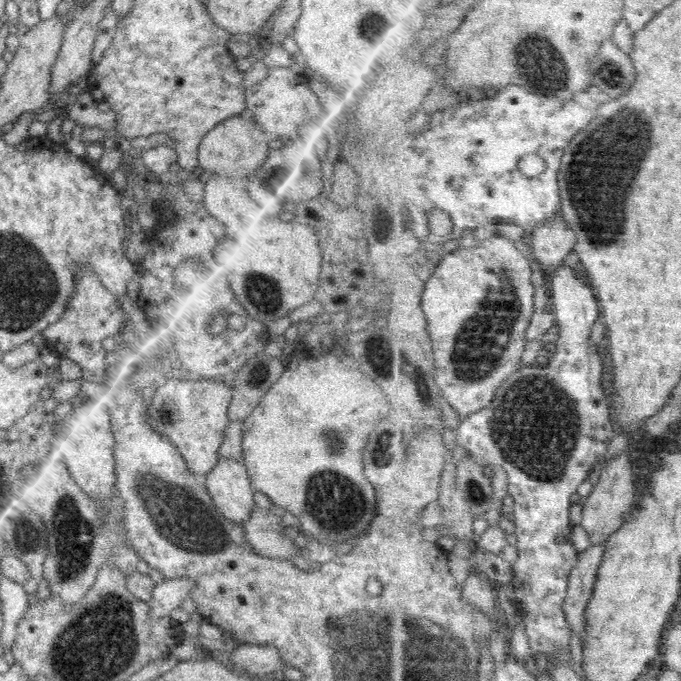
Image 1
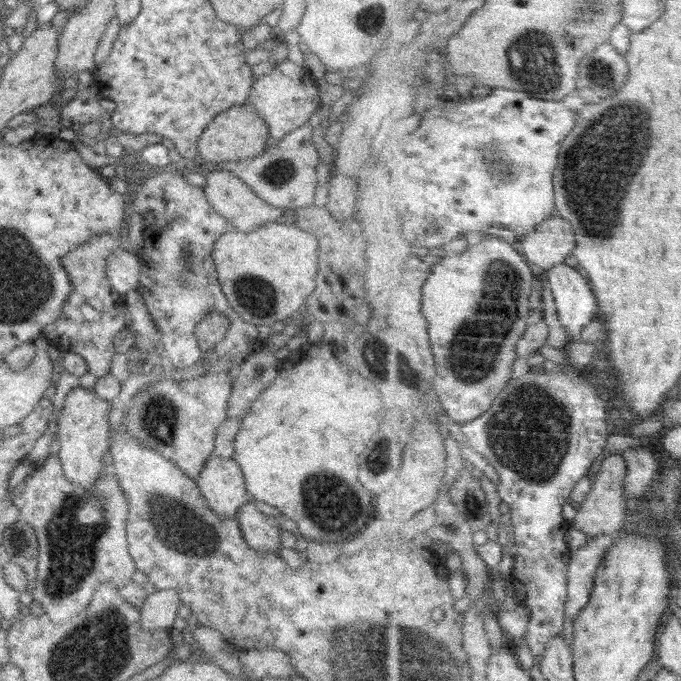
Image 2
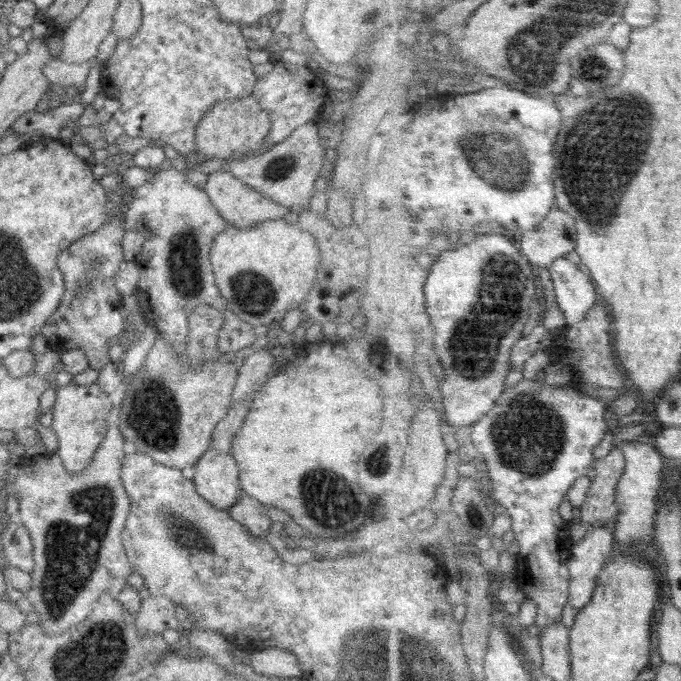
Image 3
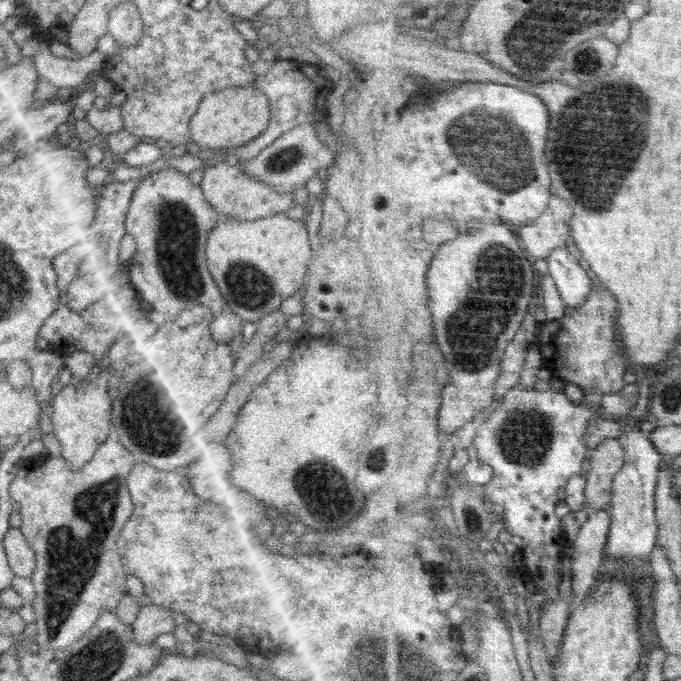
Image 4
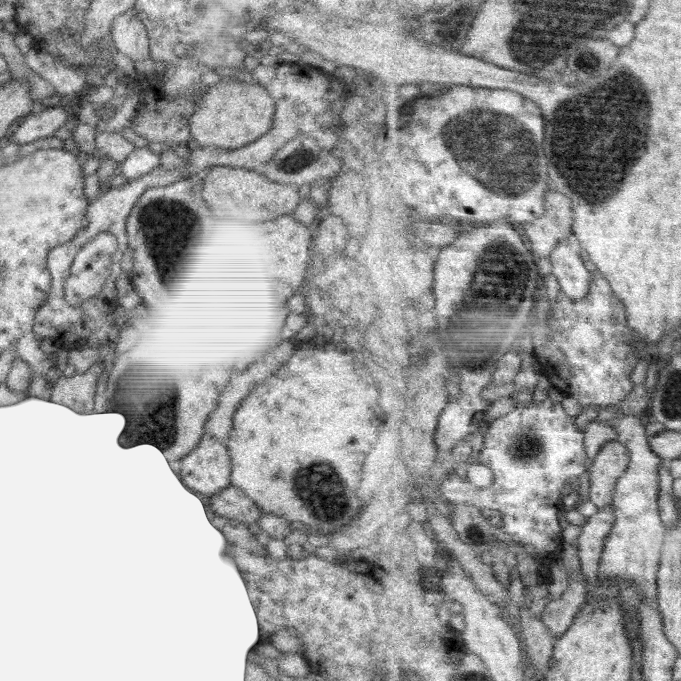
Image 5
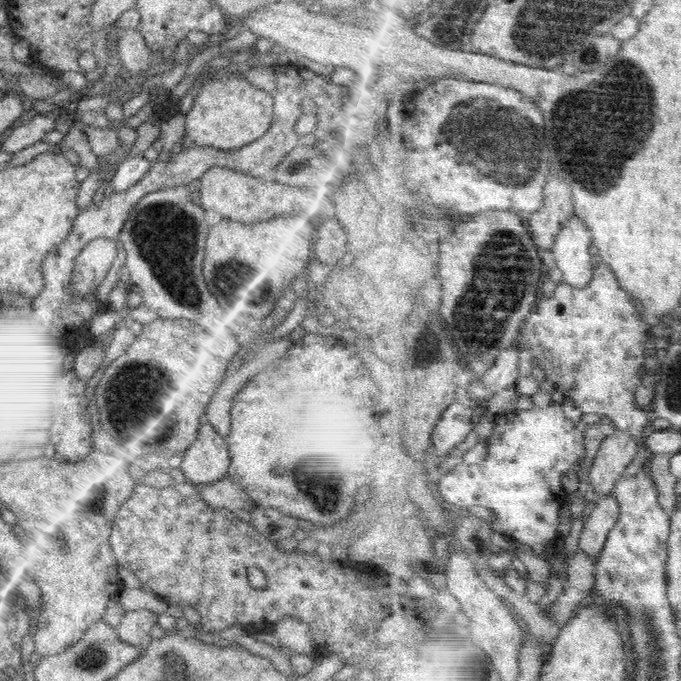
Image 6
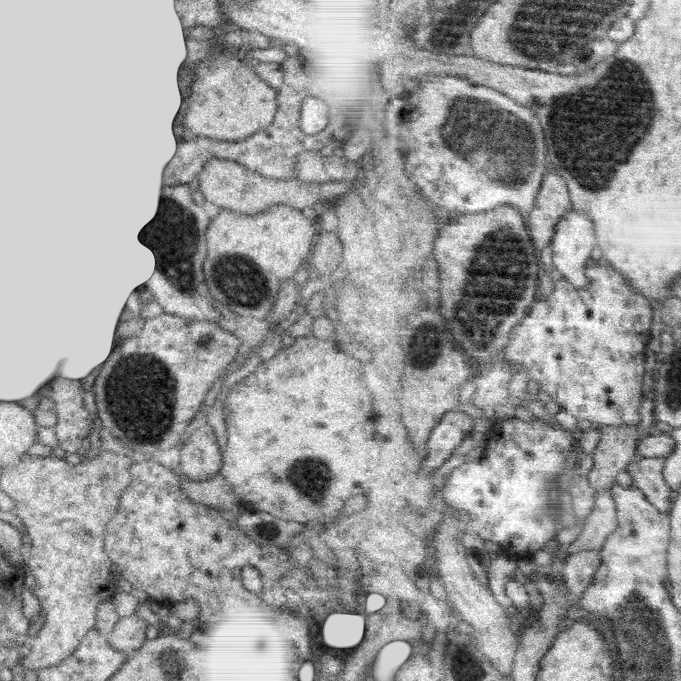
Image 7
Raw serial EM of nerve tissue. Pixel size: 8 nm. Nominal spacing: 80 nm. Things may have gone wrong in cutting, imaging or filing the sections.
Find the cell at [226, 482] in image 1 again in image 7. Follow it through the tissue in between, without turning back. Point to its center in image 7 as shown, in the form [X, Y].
[200, 459]

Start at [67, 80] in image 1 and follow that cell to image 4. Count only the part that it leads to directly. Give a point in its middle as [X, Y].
[92, 23]

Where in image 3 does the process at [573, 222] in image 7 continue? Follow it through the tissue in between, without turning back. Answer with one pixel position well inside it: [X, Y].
[576, 294]

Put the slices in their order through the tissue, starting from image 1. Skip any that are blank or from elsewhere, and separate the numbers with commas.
1, 2, 3, 4, 5, 6, 7

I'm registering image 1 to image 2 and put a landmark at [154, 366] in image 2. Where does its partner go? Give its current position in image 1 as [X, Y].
[157, 361]

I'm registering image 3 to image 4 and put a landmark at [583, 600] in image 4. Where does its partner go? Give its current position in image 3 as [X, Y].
[585, 604]

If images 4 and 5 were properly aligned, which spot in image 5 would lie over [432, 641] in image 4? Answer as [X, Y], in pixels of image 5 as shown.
[434, 645]

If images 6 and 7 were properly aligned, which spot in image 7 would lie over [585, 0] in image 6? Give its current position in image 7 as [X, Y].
[582, 4]

